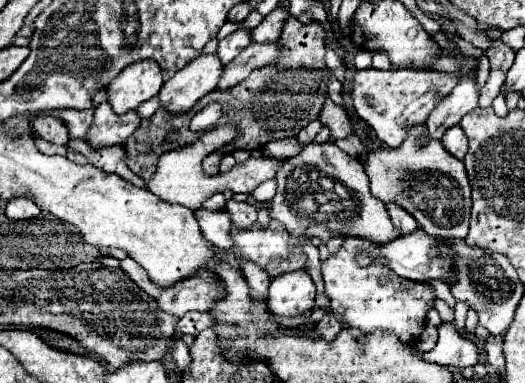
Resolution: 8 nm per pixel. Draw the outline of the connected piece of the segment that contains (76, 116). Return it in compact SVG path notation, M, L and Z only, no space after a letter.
M63 108L63 110L45 110L45 112L35 112L33 116L39 114L51 114L59 120L65 120L65 126L69 128L69 134L73 138L81 138L87 132L87 124L91 124L93 110L75 110L75 108Z

